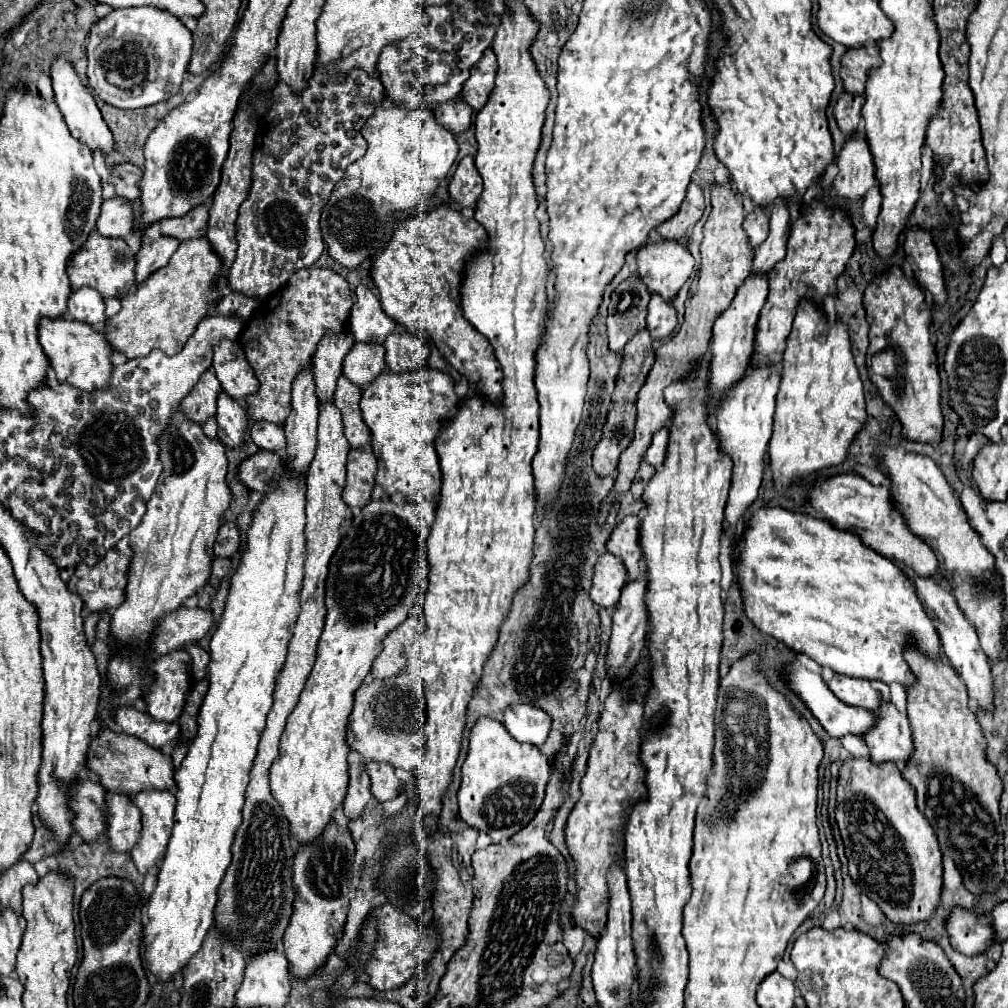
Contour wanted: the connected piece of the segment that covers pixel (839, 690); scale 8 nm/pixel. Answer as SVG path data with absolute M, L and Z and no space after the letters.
M835 673L827 685L835 693L837 699L841 699L843 703L851 707L863 707L869 711L875 711L879 707L881 695L877 689L871 687L869 681L861 681L857 677L845 677L845 675Z

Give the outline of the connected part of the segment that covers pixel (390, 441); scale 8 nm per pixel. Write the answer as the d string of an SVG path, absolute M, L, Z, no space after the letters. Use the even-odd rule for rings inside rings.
M427 365L417 371L409 371L401 375L383 371L381 375L375 377L371 385L363 389L359 407L363 413L363 421L371 431L371 445L379 461L377 483L385 489L387 495L399 491L409 501L417 501L423 495L429 495L433 501L437 501L441 489L441 469L439 469L439 457L435 453L435 437L441 431L441 419L453 415L457 411L457 405L459 405L459 397L455 395L451 375L447 371L431 369Z

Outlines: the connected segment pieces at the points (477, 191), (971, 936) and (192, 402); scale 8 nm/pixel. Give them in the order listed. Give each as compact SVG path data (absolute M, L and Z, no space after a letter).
M467 155L459 161L459 165L449 181L449 195L461 207L475 207L482 191L481 175L475 169L473 157Z
M953 907L949 911L949 921L945 929L949 933L949 943L963 955L981 955L989 947L993 947L993 929L991 923L983 915L975 915L969 909Z
M207 369L199 383L193 387L193 391L181 401L181 411L189 417L189 421L203 425L209 417L215 415L217 395L221 393L221 385L213 373L213 369Z

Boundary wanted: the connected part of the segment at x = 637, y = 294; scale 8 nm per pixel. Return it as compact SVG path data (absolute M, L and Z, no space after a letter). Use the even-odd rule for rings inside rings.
M629 277L611 295L607 315L609 349L621 353L627 341L645 327L647 303L651 295L639 277Z

